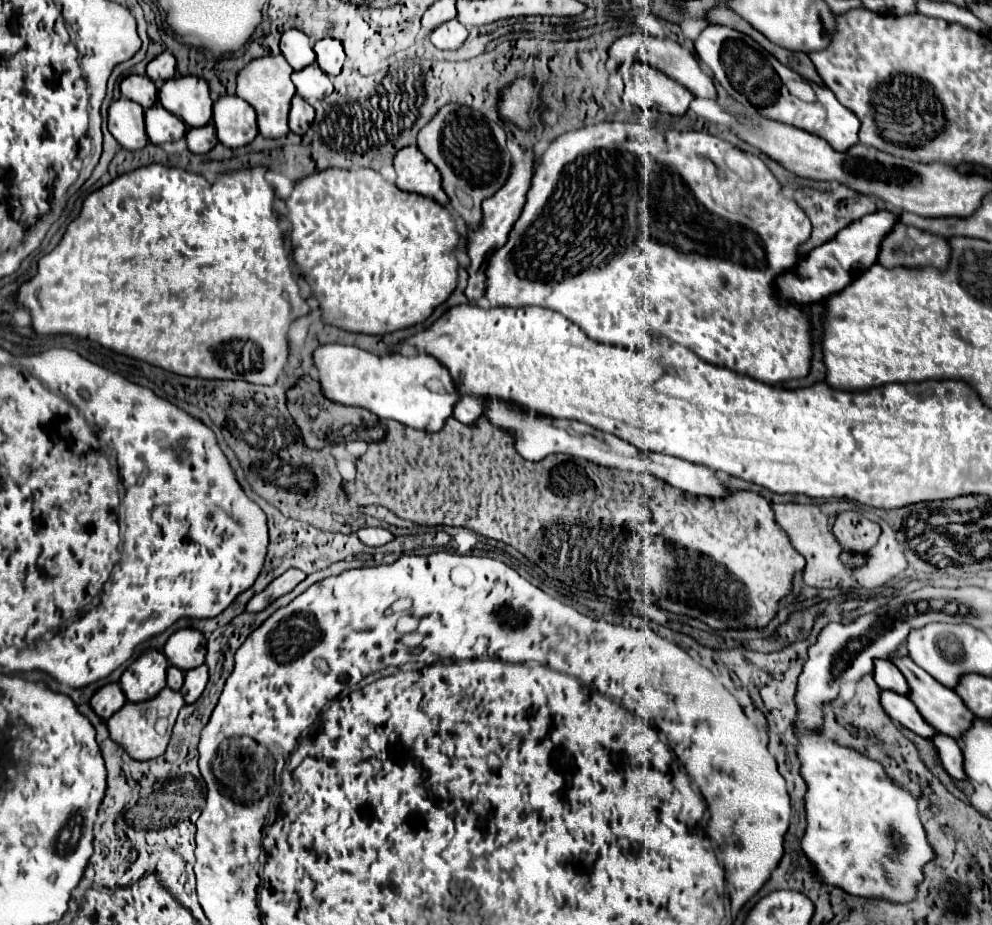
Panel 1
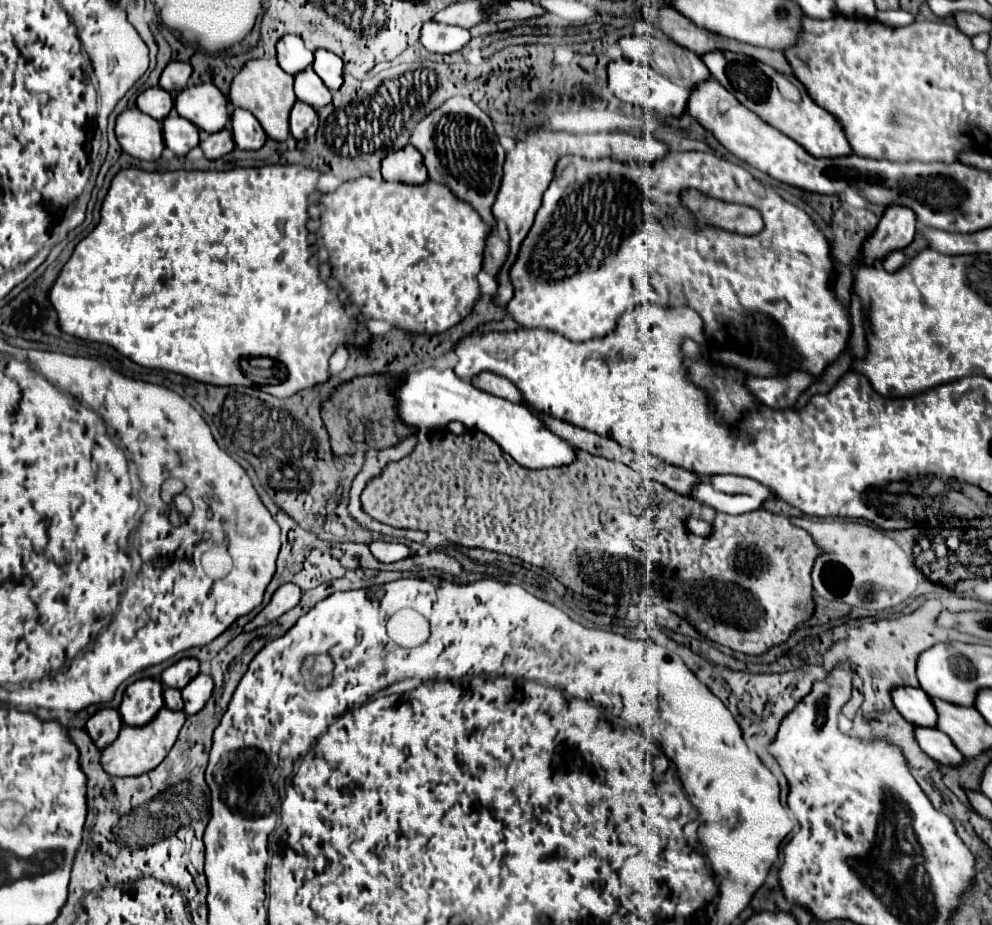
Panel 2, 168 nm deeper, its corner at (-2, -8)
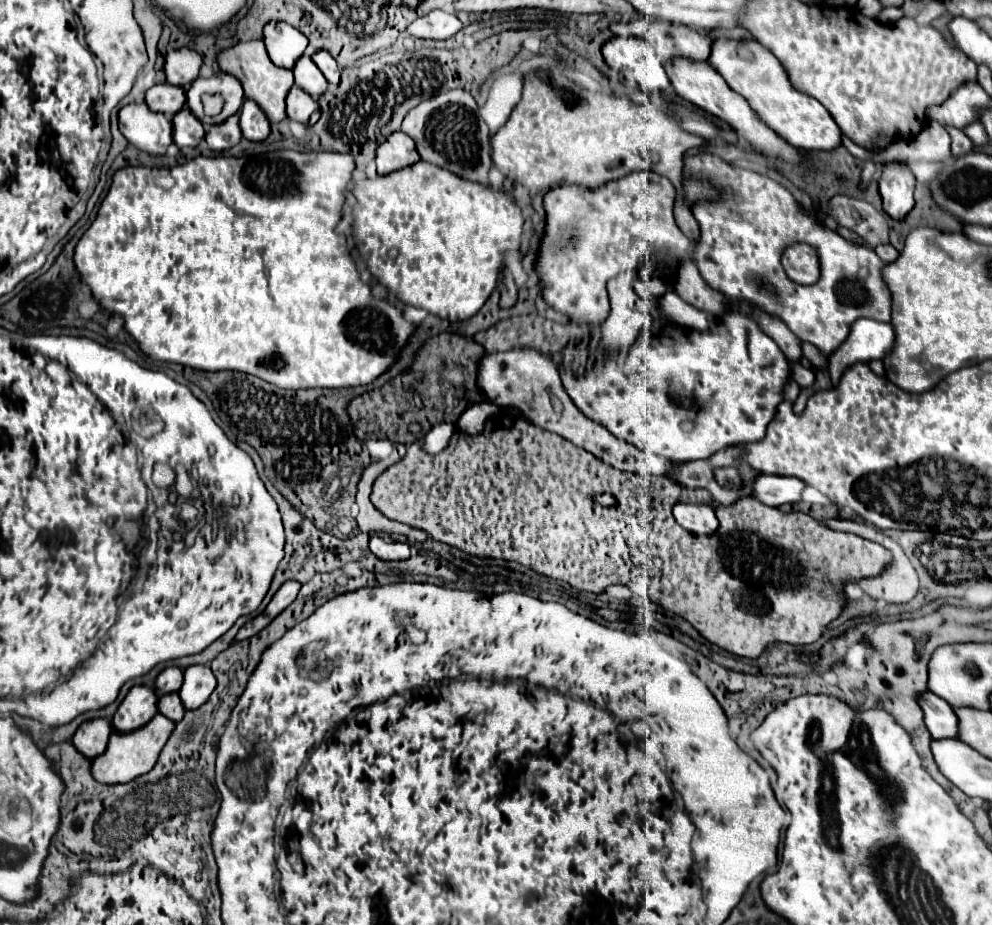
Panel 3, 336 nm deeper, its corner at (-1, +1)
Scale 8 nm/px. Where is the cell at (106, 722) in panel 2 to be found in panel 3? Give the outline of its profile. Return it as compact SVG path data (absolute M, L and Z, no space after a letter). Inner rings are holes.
M93 718L93 720L83 722L77 728L77 732L73 736L73 744L79 750L83 750L83 754L87 758L95 758L107 748L111 732L113 732L113 726L111 726L109 718Z

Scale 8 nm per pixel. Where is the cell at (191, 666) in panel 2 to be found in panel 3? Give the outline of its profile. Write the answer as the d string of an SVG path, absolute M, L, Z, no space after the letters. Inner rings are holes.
M167 666L155 682L155 688L159 694L169 694L169 692L177 692L181 688L183 682L183 670L177 666Z

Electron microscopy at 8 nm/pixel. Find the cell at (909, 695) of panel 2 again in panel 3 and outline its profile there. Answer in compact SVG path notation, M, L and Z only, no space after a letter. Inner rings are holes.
M929 690L917 700L925 714L925 726L931 732L931 738L957 738L957 718L945 700L933 696Z

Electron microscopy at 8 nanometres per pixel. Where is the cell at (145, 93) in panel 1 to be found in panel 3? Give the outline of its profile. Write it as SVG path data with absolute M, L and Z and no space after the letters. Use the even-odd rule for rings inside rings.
M155 84L147 90L145 94L145 104L153 112L163 112L163 114L177 114L177 110L183 108L185 104L185 92L179 86L171 84Z

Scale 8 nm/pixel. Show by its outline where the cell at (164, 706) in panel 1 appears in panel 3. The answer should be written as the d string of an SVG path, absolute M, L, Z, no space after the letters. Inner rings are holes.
M155 714L155 718L149 720L149 724L131 730L131 732L113 732L107 744L107 750L103 754L99 754L97 758L93 758L93 778L97 778L97 782L103 784L125 784L131 782L133 778L149 772L155 762L157 756L161 752L161 748L165 746L165 742L169 740L171 732L175 728L175 722L169 720L163 714Z

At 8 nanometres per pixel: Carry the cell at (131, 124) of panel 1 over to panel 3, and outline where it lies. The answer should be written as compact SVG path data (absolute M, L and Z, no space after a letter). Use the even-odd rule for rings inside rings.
M127 104L119 110L119 130L135 148L159 156L173 142L171 120L161 112L151 112L147 104Z

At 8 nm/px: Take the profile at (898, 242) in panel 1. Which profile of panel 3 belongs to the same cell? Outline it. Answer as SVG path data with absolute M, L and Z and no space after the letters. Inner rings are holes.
M883 244L883 246L877 246L875 248L875 252L877 252L877 256L885 262L885 264L889 264L889 262L893 262L893 260L897 260L897 256L899 256L899 252L891 246L891 244Z

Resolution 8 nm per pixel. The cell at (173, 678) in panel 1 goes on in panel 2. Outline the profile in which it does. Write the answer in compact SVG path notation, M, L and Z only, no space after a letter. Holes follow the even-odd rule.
M166 689L164 691L164 707L168 707L170 711L182 711L184 709L182 695L178 689Z

